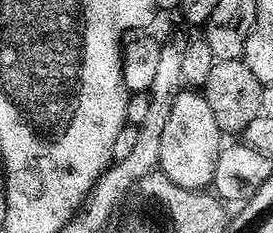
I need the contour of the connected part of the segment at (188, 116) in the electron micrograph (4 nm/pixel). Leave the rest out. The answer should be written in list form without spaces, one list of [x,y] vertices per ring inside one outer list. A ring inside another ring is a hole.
[[[193,89],[183,90],[179,97],[175,97],[171,117],[163,129],[159,144],[159,170],[183,189],[200,191],[208,188],[213,182],[215,165],[223,146],[221,139],[223,133],[219,125],[215,125],[211,105],[207,105],[204,94]]]

